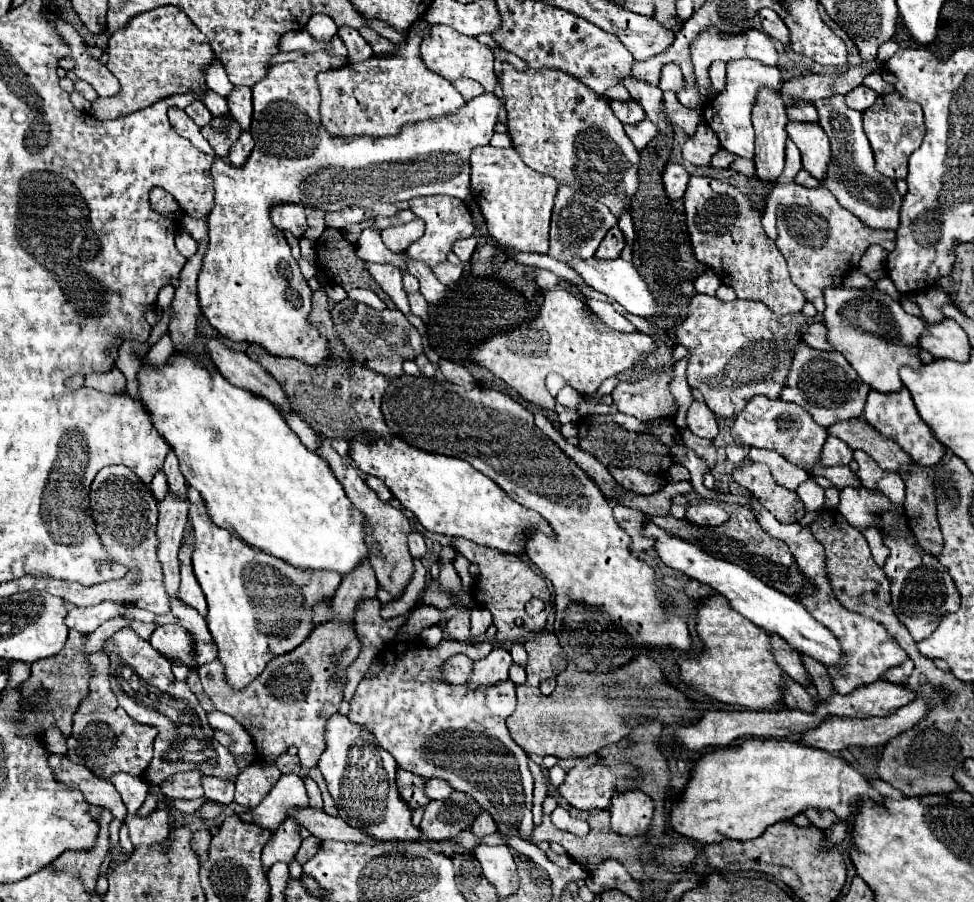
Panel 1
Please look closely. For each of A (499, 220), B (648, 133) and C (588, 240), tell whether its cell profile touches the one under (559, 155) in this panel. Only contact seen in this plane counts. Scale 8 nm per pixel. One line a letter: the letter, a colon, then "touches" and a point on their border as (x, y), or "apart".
A: touches (533, 168)
B: touches (629, 137)
C: touches (592, 197)

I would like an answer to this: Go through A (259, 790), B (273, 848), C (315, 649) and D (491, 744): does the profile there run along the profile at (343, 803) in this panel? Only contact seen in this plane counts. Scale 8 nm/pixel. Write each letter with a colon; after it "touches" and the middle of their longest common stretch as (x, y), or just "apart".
A: apart
B: apart
C: touches (324, 737)
D: touches (375, 738)

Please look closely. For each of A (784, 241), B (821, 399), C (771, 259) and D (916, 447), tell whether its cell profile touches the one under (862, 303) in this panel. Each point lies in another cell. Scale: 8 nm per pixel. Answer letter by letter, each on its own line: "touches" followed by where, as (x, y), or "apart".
A: touches (823, 296)
B: touches (852, 367)
C: apart
D: touches (886, 393)

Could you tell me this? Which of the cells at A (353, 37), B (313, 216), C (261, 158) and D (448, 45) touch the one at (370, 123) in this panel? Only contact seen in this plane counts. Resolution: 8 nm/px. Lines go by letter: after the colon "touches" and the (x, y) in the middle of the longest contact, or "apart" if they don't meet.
A: touches (360, 61)
B: apart
C: touches (369, 135)
D: touches (429, 67)

